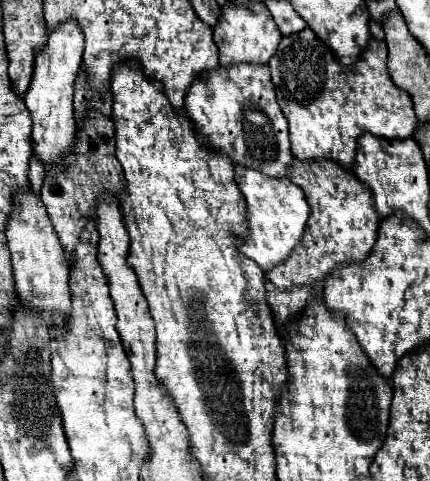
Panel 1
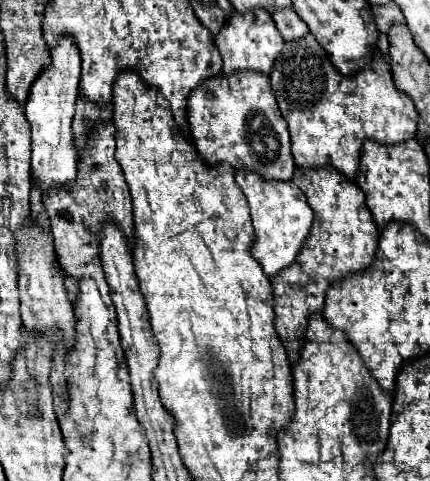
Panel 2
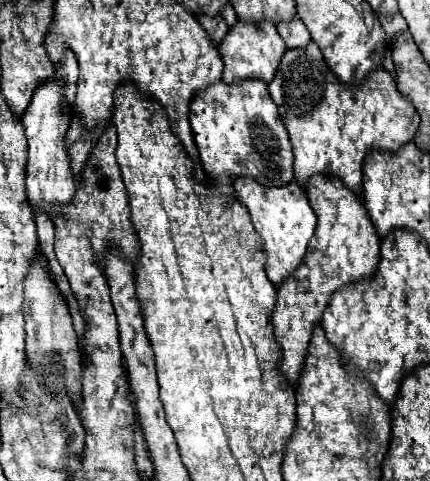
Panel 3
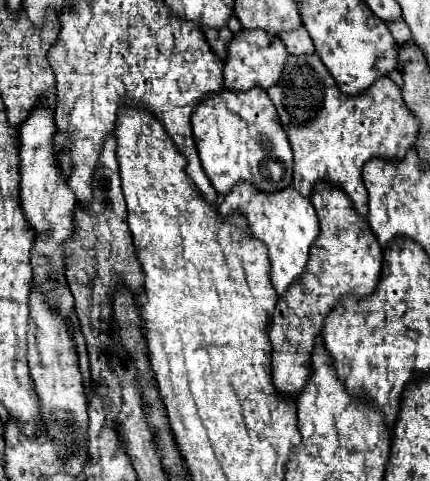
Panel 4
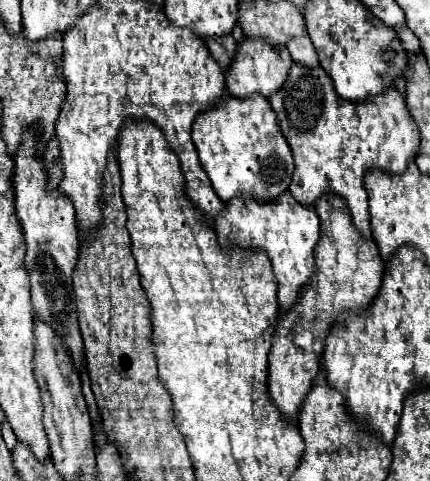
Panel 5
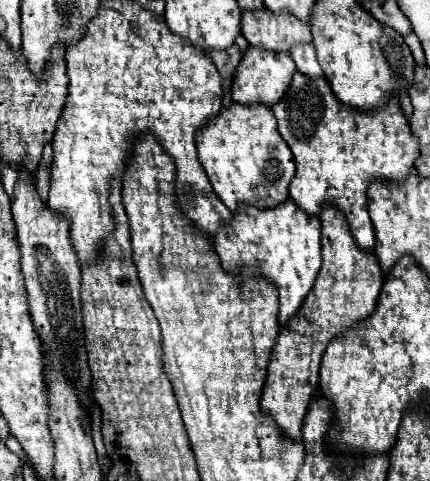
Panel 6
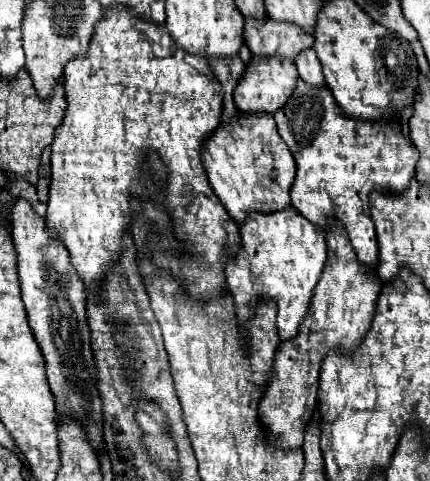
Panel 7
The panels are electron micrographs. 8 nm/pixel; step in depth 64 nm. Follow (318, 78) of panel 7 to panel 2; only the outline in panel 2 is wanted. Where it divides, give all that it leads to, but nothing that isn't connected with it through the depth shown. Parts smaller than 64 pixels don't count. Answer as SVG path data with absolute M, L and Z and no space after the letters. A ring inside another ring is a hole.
M284 8L284 10L278 10L278 12L272 12L272 18L274 18L276 28L280 30L284 40L298 40L300 36L308 34L306 22L292 8Z

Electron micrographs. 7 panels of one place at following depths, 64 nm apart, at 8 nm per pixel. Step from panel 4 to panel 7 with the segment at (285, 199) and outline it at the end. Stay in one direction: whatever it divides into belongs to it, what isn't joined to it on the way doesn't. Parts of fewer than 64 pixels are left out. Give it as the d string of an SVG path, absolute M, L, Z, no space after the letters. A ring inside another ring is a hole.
M292 206L270 214L248 212L240 224L240 248L226 260L228 264L224 264L226 284L234 296L238 318L246 320L258 300L272 296L278 302L276 324L280 338L288 340L288 336L296 336L296 328L308 312L308 300L324 270L326 250L324 230L316 228L310 220L304 220Z

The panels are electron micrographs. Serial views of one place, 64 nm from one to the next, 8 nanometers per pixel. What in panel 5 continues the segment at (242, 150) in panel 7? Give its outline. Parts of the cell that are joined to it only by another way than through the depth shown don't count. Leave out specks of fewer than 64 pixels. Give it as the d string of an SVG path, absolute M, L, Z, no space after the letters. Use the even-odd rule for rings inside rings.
M230 96L228 100L220 100L196 116L192 138L198 148L202 168L206 170L214 192L222 202L228 202L236 194L272 200L288 190L294 172L292 152L284 134L280 132L276 112L266 96Z

